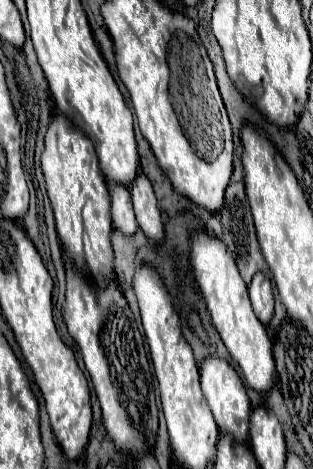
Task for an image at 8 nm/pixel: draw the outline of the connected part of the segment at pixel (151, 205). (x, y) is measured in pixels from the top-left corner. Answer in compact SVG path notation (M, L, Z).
M139 173L135 181L131 183L131 197L133 197L133 207L137 215L139 227L145 231L149 239L163 241L163 221L161 221L161 211L157 207L155 191L151 181L147 179L145 173Z

